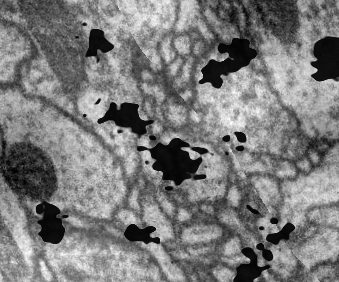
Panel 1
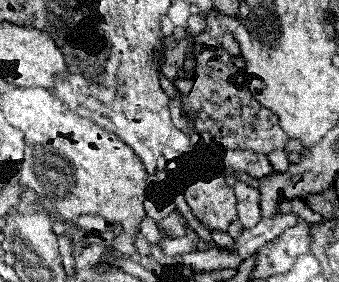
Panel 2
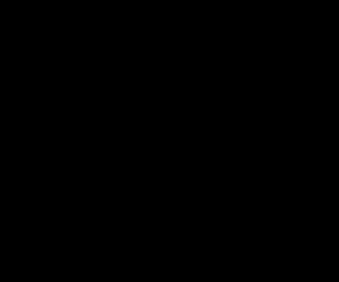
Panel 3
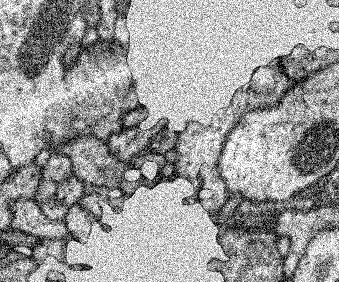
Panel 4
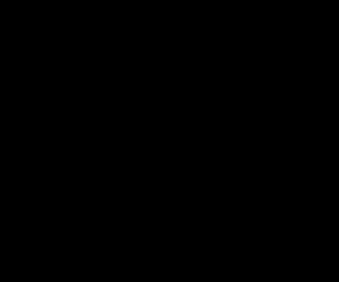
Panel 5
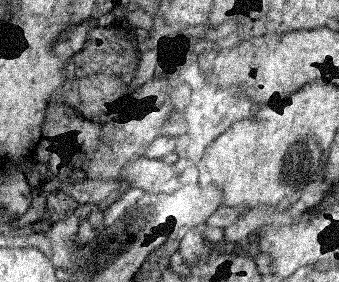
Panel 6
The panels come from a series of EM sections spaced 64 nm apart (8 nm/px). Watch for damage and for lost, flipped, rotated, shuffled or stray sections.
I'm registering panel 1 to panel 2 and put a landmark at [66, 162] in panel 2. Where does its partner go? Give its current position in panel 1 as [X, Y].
[43, 156]

